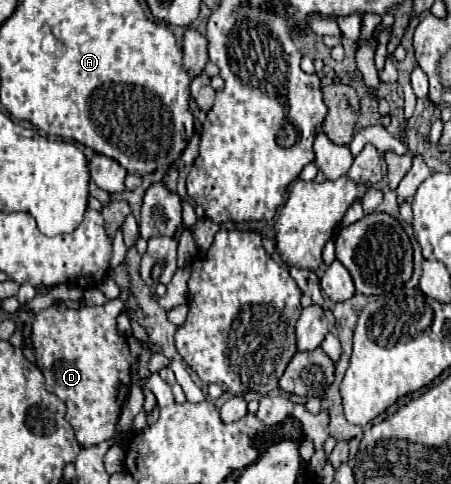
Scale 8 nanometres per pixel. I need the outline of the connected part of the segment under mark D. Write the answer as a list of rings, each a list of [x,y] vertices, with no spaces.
[[[122,299],[66,311],[52,305],[36,313],[32,323],[34,351],[38,367],[46,377],[46,389],[66,405],[66,421],[74,427],[82,447],[96,445],[114,435],[120,409],[130,391],[128,341],[116,329],[116,317],[122,309]]]

